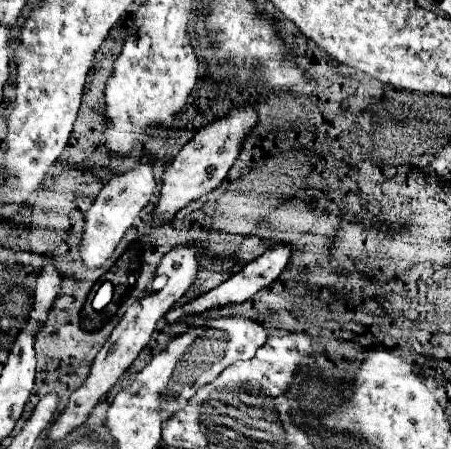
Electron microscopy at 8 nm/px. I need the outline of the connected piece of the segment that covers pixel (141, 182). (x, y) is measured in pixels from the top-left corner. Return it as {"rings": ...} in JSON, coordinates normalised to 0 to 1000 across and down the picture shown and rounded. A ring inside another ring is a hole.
{"rings":[[[317,350],[317,359],[295,381],[242,399],[242,408],[215,434],[206,461],[188,474],[175,572],[193,599],[215,599],[246,572],[277,514],[295,501],[304,479],[313,474],[313,465],[330,457],[339,425],[344,425],[344,394],[339,394],[335,350]]]}

